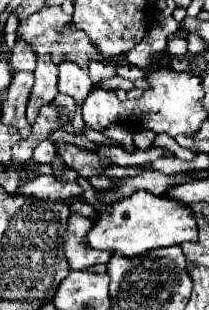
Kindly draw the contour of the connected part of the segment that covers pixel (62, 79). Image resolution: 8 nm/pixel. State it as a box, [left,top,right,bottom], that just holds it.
[59,62,93,129]

